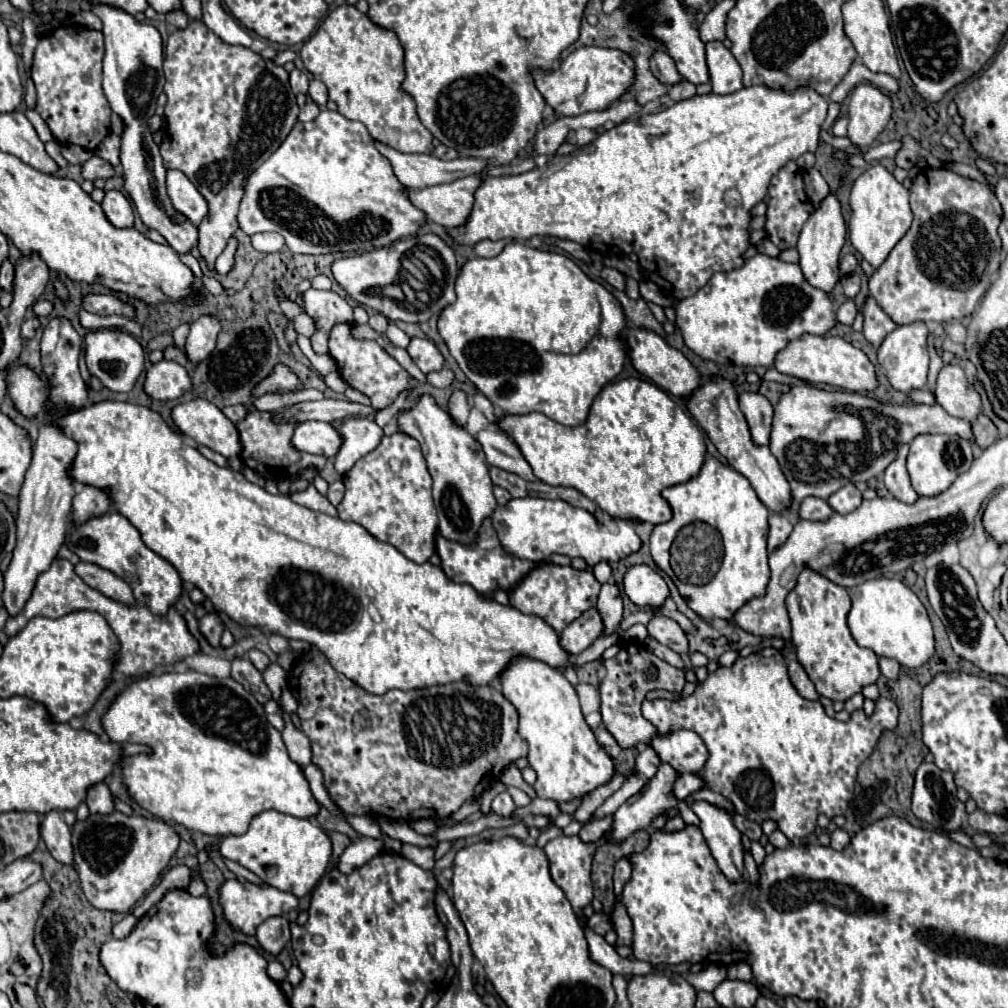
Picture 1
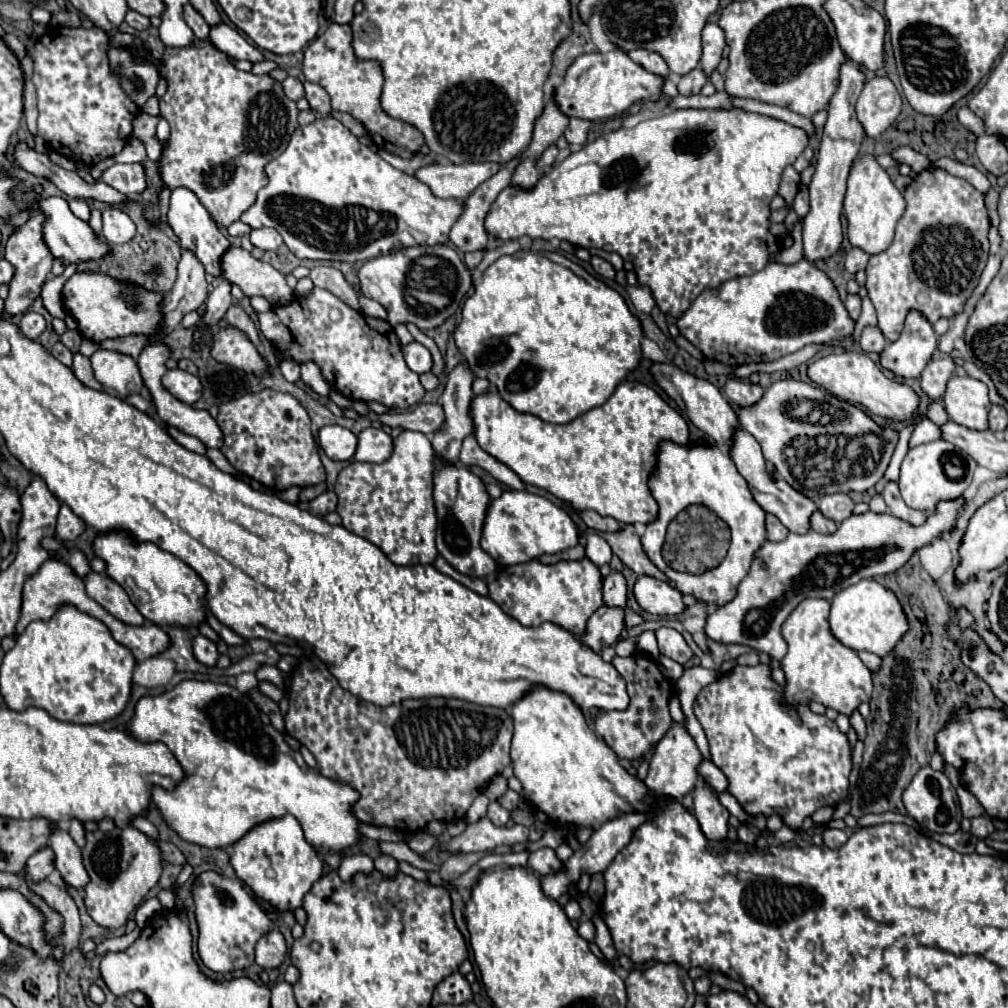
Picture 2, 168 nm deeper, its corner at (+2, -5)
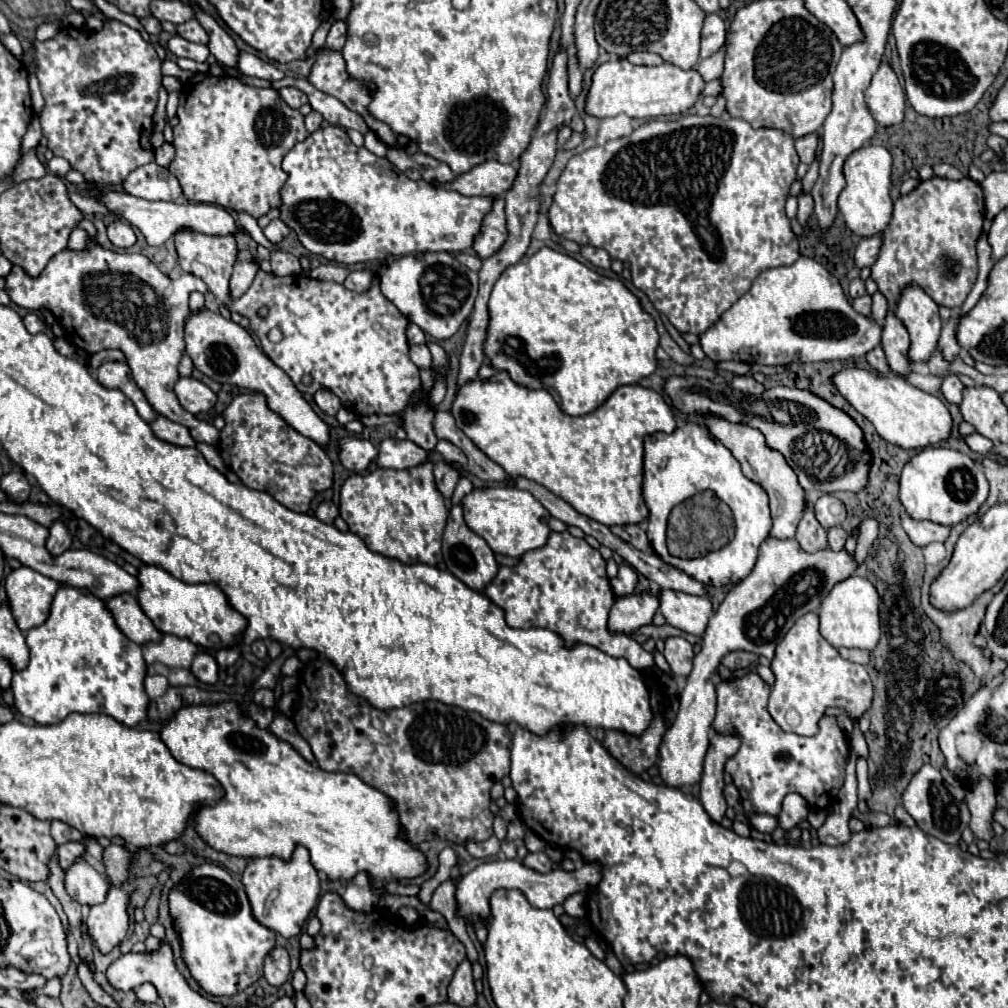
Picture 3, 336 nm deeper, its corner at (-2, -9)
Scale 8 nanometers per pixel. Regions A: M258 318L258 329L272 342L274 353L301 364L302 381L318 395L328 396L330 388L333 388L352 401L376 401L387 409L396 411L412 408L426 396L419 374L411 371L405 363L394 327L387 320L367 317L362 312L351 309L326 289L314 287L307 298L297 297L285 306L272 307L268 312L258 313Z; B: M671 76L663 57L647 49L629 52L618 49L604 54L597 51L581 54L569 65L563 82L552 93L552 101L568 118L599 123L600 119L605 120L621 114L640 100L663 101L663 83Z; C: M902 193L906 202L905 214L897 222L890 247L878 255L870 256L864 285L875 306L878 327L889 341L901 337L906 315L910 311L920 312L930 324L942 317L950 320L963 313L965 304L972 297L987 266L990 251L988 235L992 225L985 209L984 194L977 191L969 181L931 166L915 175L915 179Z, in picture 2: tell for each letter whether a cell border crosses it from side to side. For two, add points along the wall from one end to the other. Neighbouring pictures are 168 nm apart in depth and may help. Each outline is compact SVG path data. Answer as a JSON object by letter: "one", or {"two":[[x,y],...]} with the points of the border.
{"A":{"two":[[301,364],[304,361],[313,361],[330,387]]},"B":{"two":[[627,52],[626,54],[635,62],[654,74],[659,74],[665,78]]},"C":"one"}

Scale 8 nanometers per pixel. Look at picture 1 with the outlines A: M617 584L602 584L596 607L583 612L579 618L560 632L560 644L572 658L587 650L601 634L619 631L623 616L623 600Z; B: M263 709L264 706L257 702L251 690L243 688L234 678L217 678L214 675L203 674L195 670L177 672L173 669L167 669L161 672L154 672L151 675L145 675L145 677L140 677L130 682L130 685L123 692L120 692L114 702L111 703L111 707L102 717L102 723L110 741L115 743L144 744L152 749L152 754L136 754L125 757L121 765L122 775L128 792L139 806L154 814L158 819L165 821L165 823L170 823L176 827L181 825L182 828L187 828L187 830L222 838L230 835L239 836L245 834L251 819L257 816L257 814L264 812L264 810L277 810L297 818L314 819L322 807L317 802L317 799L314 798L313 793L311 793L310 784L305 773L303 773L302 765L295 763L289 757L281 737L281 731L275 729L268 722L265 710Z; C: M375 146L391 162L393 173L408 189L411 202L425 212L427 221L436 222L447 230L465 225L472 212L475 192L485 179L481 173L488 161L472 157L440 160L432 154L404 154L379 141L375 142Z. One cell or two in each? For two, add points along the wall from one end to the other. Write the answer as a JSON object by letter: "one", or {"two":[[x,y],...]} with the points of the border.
{"A":{"two":[[596,606],[602,619],[604,633]]},"B":"one","C":{"two":[[480,174],[469,174],[447,183],[439,183],[421,189],[408,189]]}}

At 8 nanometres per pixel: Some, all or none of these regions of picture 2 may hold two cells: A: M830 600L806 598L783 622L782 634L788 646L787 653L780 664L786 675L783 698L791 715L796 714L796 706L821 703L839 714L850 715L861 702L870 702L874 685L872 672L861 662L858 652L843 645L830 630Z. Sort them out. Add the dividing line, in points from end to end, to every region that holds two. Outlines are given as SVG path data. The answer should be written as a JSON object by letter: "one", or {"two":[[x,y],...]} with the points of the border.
{"A":"one"}

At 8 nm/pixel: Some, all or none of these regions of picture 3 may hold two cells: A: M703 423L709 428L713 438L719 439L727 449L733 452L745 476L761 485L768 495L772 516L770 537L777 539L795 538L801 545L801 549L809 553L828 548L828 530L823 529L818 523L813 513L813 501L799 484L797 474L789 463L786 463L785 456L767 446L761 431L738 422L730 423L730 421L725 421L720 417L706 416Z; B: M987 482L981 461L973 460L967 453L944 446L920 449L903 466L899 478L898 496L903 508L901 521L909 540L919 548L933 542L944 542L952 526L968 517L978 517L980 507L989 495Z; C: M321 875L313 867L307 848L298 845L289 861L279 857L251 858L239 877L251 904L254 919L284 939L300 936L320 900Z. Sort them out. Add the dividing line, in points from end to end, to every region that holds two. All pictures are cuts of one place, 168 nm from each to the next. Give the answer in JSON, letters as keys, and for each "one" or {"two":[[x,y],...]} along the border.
{"A":{"two":[[809,499],[796,526],[795,537]]},"B":{"two":[[903,511],[916,520],[926,519],[947,525],[950,528]]},"C":"one"}

